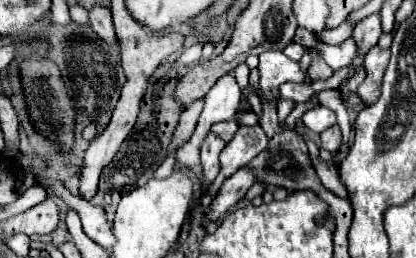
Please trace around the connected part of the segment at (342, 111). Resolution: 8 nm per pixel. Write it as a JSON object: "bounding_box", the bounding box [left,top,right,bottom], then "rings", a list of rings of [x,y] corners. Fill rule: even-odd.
{"bounding_box":[315,89,352,143],"rings":[[[338,89],[323,90],[315,93],[316,98],[322,106],[325,106],[336,114],[337,124],[342,133],[342,143],[348,142],[352,125],[349,121],[349,116],[345,104],[339,97],[340,91]]]}

